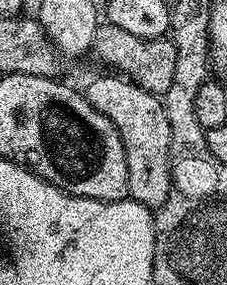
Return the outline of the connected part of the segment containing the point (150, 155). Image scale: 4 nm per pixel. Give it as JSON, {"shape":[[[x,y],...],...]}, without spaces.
{"shape":[[[105,72],[102,78],[84,87],[83,93],[91,108],[103,112],[103,116],[115,124],[115,132],[119,132],[119,140],[123,140],[123,152],[127,156],[129,198],[143,204],[151,212],[160,210],[173,190],[169,167],[171,124],[167,124],[164,101],[158,95],[147,92],[128,78],[113,72]]]}

